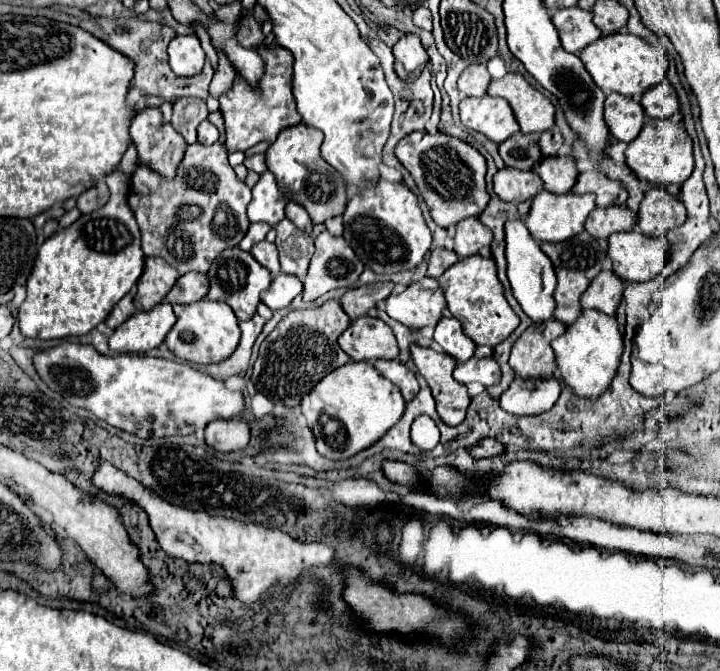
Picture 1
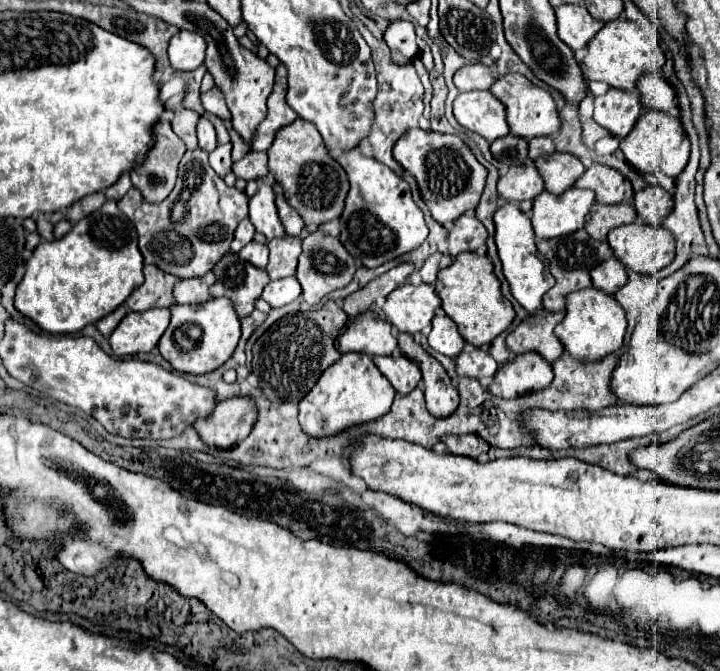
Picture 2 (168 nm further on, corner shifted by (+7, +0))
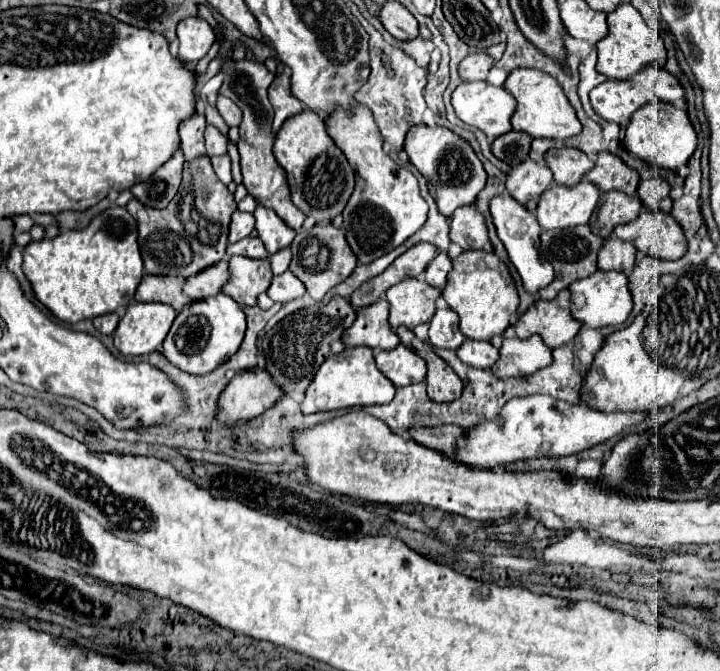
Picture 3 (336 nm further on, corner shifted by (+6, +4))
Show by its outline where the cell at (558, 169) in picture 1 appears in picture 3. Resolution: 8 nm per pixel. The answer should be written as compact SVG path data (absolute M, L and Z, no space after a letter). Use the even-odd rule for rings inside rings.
M569 146L551 148L545 154L545 162L553 172L555 182L563 186L577 184L583 178L583 174L587 174L593 168L593 162L587 158L587 154Z

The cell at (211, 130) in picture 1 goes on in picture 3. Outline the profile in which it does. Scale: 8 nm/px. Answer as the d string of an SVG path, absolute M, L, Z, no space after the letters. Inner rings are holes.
M207 126L205 130L205 146L207 146L207 156L223 156L227 154L227 136L223 136L215 126Z

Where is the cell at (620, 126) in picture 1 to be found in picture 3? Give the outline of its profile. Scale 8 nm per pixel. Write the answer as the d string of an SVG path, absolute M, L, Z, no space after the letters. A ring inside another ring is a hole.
M605 80L591 90L591 104L603 120L627 126L631 114L645 104L643 92L631 80Z

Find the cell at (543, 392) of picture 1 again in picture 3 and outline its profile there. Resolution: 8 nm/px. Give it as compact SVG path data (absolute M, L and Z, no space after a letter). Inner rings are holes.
M539 334L527 340L519 340L517 336L505 338L499 354L501 358L493 364L493 372L499 378L523 378L553 362L551 348L543 344Z

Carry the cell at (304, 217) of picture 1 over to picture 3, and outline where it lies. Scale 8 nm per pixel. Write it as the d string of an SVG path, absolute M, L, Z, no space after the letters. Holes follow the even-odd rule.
M231 58L223 64L223 70L227 72L223 86L219 94L231 98L243 112L243 122L239 126L241 140L239 140L239 154L241 154L241 172L243 172L243 186L247 192L265 208L271 208L277 212L277 216L293 230L303 226L305 214L291 202L291 192L287 186L287 178L283 168L273 156L273 106L267 98L267 88L273 82L275 74L271 74L265 64L259 64L255 60L239 60L233 62Z

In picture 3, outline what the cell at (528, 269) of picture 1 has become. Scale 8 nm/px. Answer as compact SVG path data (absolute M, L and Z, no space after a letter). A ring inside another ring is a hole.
M503 192L499 196L493 196L489 206L491 206L493 224L497 228L497 236L505 244L505 248L509 252L509 260L513 262L517 272L521 274L525 290L531 292L531 294L537 294L539 288L545 288L547 284L551 284L551 280L555 278L555 272L553 272L553 266L549 262L541 260L541 256L539 256L537 246L539 246L541 228L539 228L535 216L523 204L519 204L515 198L511 198L507 192Z

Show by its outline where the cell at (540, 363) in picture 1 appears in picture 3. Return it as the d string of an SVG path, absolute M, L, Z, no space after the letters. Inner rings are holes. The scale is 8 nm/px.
M563 290L555 300L537 300L529 306L513 328L521 340L539 334L549 348L557 348L571 342L581 326L579 320L571 316L571 294Z

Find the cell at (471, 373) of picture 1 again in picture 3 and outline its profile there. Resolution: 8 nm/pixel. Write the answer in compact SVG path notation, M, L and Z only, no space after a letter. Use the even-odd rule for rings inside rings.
M465 340L457 348L457 356L463 364L469 364L473 368L491 368L499 360L499 350L491 342Z

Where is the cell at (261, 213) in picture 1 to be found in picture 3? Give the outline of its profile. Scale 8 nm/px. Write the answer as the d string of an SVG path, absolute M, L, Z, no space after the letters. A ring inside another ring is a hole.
M257 206L255 218L257 218L257 224L255 224L257 234L263 240L269 254L275 254L275 252L287 248L291 244L291 240L295 238L295 232L271 208Z

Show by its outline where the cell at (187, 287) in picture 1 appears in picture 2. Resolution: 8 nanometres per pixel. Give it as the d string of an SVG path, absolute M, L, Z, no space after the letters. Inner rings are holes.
M208 272L200 278L186 278L174 286L174 300L178 304L202 304L210 298L208 288L214 284L214 274Z

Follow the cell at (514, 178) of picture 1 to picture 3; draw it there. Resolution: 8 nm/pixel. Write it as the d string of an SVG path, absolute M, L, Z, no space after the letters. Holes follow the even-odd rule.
M525 160L511 168L507 176L507 192L525 206L529 200L537 200L541 192L551 186L551 180L553 174L545 164Z

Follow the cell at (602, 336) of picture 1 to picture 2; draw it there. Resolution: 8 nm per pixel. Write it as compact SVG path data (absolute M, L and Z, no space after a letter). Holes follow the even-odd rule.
M596 288L572 292L566 298L566 316L554 328L554 334L562 342L564 350L574 360L584 362L584 364L604 360L606 356L618 352L622 348L624 332L626 332L626 316L624 316L622 306L618 306L618 302L612 296L608 296Z

